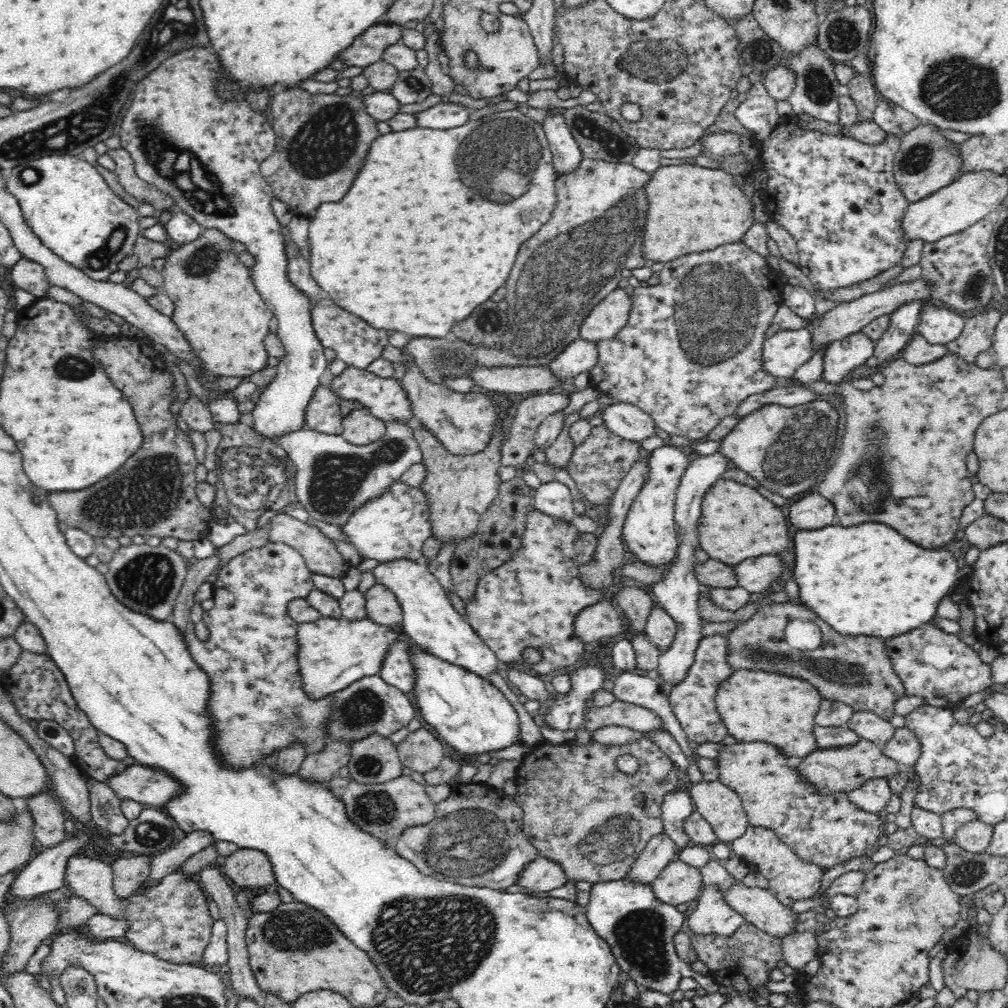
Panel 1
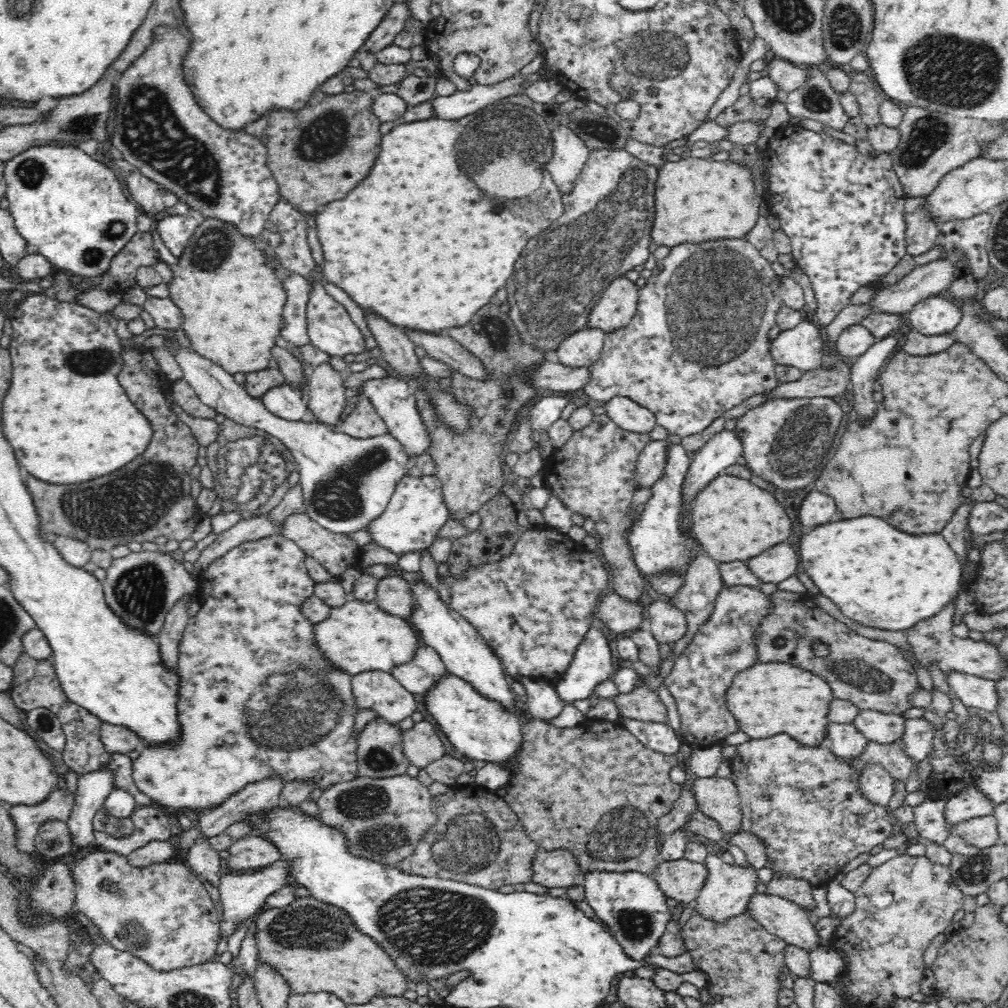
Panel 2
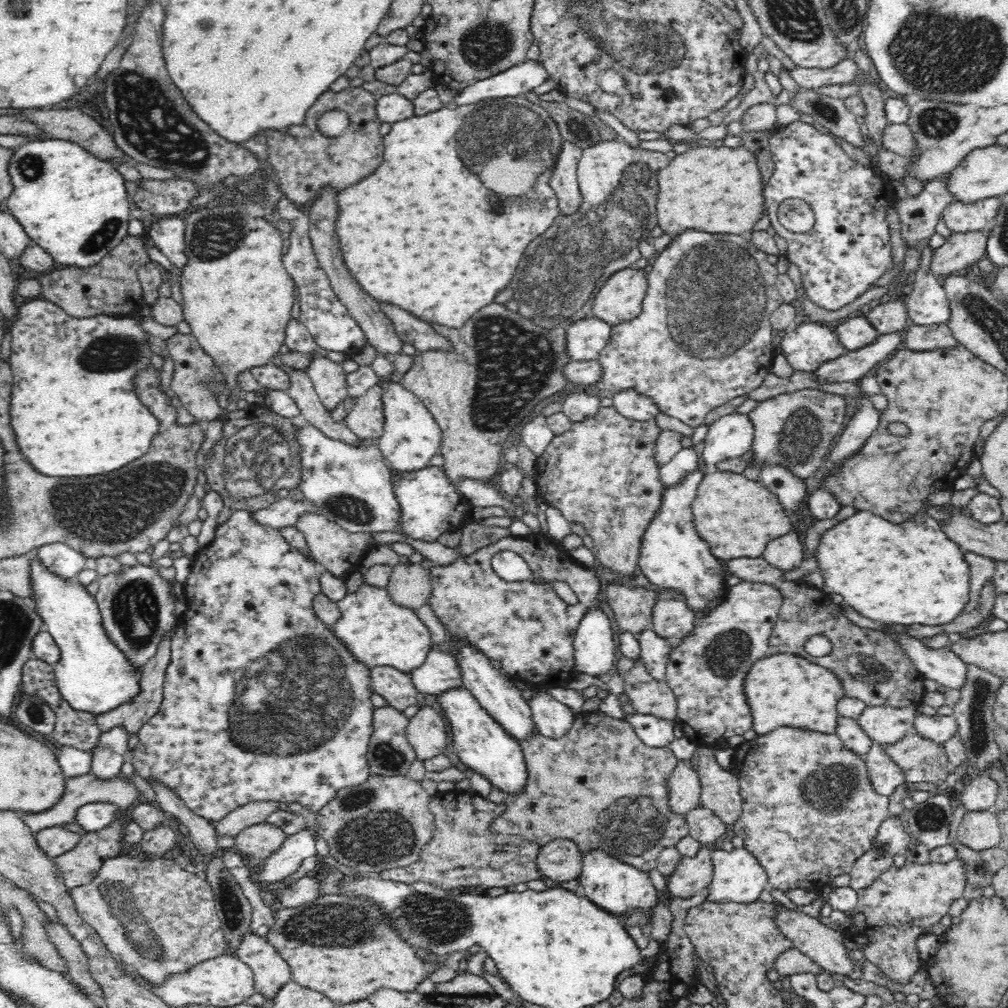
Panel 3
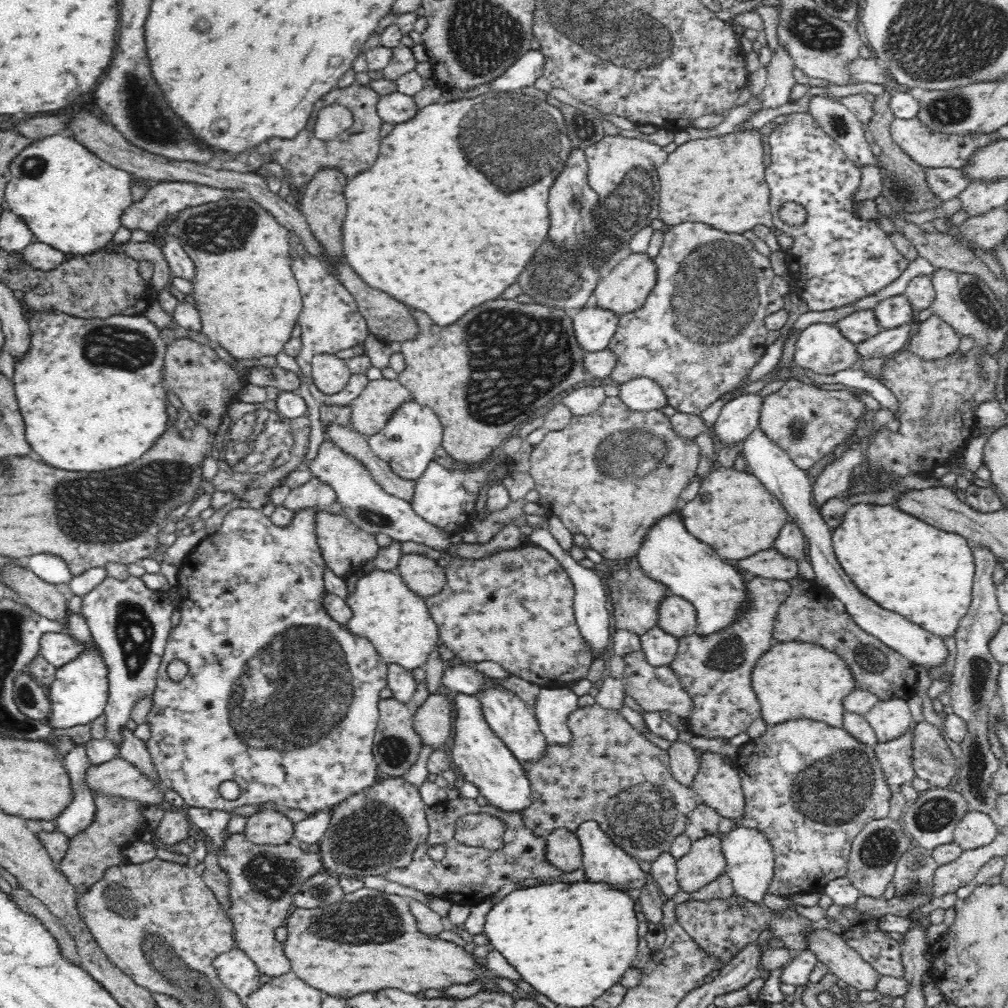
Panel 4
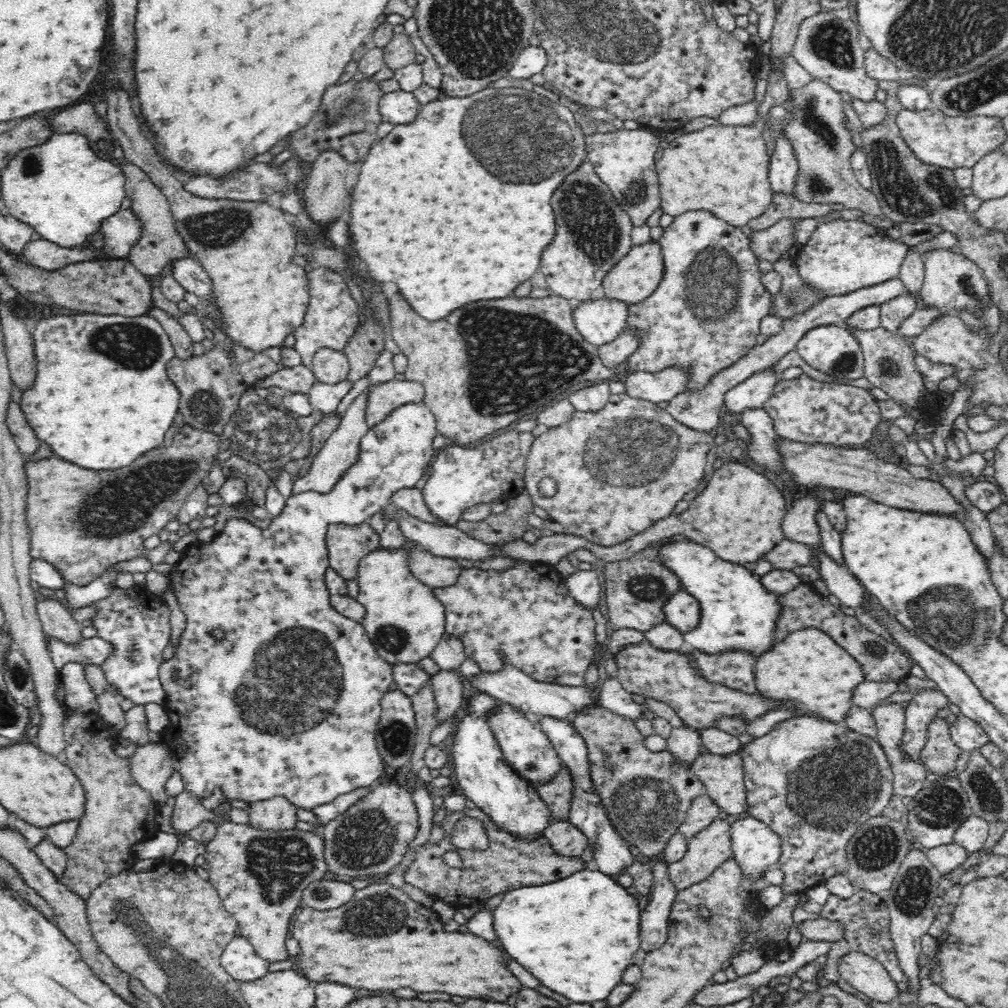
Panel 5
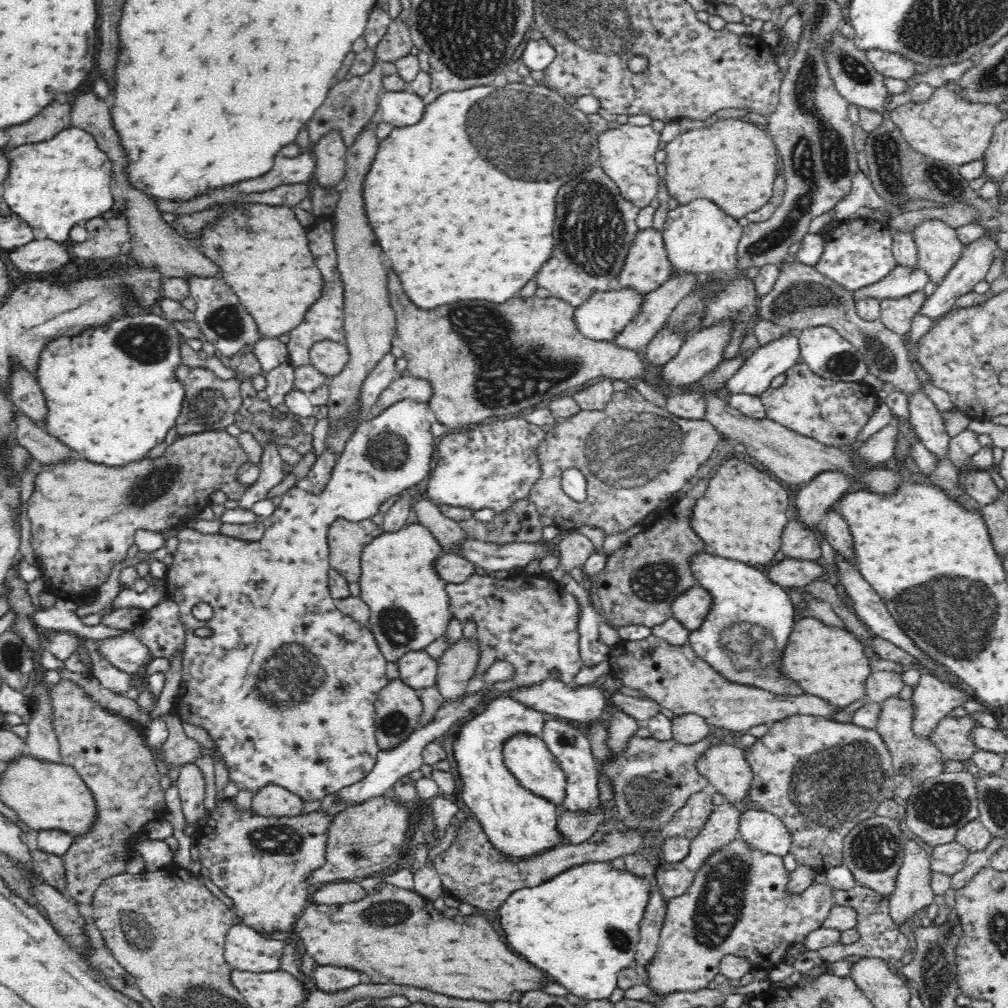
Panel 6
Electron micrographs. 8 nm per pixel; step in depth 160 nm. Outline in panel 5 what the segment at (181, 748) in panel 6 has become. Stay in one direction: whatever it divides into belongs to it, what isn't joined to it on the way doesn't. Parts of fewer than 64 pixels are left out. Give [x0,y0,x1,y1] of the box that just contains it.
[130,741,175,807]

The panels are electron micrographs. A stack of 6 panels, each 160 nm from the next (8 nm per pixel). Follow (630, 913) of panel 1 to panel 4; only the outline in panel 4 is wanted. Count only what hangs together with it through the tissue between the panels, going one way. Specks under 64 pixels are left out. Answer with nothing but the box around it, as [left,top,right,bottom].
[576,820,649,890]

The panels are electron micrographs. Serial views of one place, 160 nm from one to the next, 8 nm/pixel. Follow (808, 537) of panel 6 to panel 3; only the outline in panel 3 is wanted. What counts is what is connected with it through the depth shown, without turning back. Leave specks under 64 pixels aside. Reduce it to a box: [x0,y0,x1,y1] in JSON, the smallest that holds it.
[726,558,784,585]

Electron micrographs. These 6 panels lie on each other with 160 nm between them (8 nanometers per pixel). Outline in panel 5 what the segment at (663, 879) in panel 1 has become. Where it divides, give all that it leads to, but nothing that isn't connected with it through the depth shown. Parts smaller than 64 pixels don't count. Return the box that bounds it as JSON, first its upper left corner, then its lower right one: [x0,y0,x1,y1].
[667,818,733,890]

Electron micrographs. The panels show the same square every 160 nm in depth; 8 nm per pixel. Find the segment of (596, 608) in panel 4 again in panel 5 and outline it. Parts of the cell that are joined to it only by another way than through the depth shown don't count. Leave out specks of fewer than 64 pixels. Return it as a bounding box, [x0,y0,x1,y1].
[565,568,600,610]

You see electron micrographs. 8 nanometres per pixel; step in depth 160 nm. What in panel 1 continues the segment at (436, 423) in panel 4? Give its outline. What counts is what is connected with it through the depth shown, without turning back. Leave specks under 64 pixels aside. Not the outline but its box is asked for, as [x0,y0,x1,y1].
[332,366,414,424]

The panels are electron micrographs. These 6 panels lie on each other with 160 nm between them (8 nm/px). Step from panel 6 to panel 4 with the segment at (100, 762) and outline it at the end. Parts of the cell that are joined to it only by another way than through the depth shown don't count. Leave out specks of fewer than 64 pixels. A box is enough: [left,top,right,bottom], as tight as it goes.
[58,789,150,894]

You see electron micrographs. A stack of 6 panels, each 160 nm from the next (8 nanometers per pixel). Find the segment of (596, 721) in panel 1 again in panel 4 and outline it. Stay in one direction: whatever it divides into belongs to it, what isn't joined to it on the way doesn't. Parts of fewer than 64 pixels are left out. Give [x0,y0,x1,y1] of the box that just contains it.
[621,648,697,720]

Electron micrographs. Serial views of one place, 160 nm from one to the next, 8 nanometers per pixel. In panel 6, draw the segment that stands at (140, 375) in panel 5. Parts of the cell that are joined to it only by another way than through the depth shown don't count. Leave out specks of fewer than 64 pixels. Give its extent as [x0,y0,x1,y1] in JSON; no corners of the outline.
[38,312,186,466]

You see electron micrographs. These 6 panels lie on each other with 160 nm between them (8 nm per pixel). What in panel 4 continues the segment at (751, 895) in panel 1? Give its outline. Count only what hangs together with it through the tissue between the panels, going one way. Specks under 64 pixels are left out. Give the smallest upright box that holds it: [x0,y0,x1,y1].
[806,924,881,993]

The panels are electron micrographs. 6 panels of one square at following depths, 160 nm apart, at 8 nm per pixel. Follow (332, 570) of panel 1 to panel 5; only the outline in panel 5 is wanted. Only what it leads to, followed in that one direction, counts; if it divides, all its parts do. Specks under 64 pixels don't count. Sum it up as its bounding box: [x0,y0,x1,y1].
[325,521,379,580]

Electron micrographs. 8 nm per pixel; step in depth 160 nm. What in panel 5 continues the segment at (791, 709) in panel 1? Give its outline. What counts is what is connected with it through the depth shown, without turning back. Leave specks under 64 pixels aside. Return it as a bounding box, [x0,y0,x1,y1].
[755,627,865,724]

